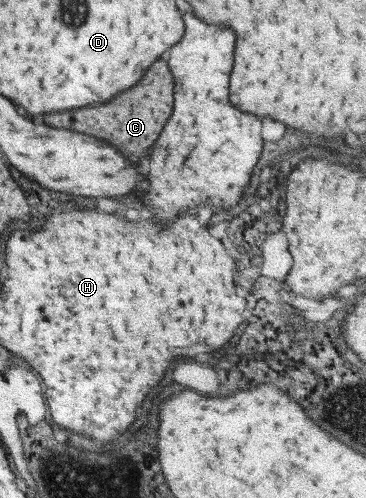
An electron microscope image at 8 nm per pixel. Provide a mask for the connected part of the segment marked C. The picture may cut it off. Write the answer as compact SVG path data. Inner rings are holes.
M157 59L147 69L143 79L139 83L135 83L135 87L131 87L131 91L119 93L115 99L111 99L111 103L79 109L73 113L43 115L43 123L47 123L49 127L55 127L55 129L69 129L69 131L85 133L85 135L91 133L96 138L99 137L119 149L129 164L138 165L139 159L149 152L171 115L173 105L171 79L167 65L161 59Z

